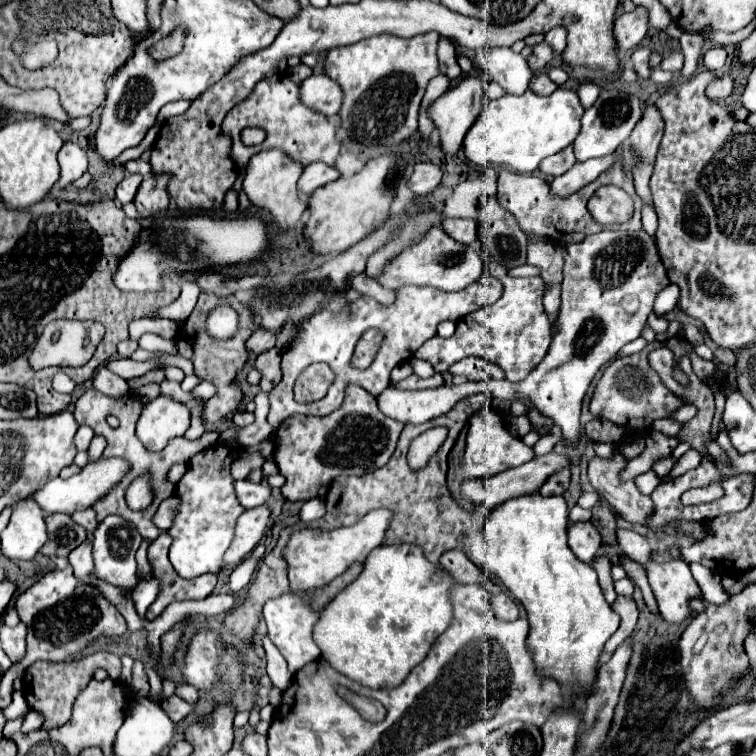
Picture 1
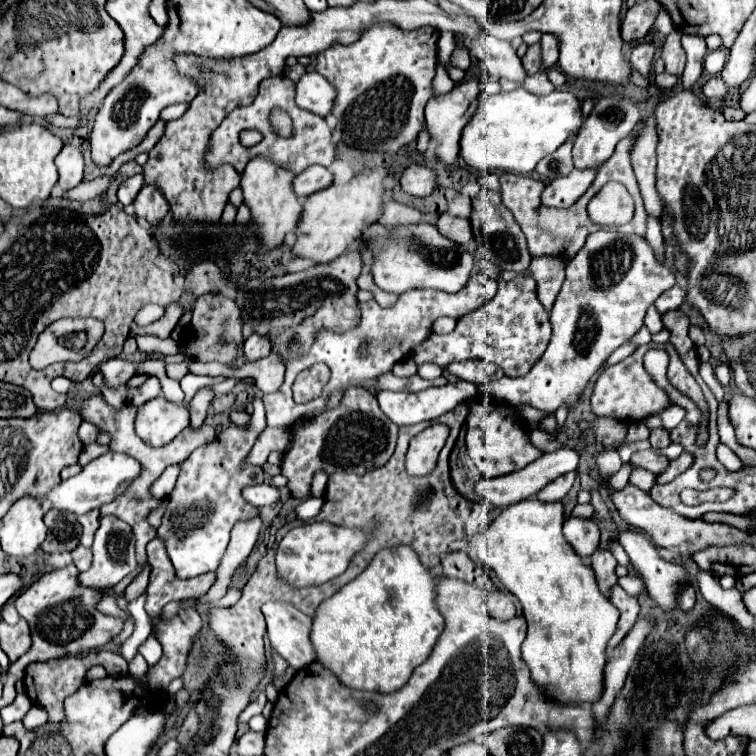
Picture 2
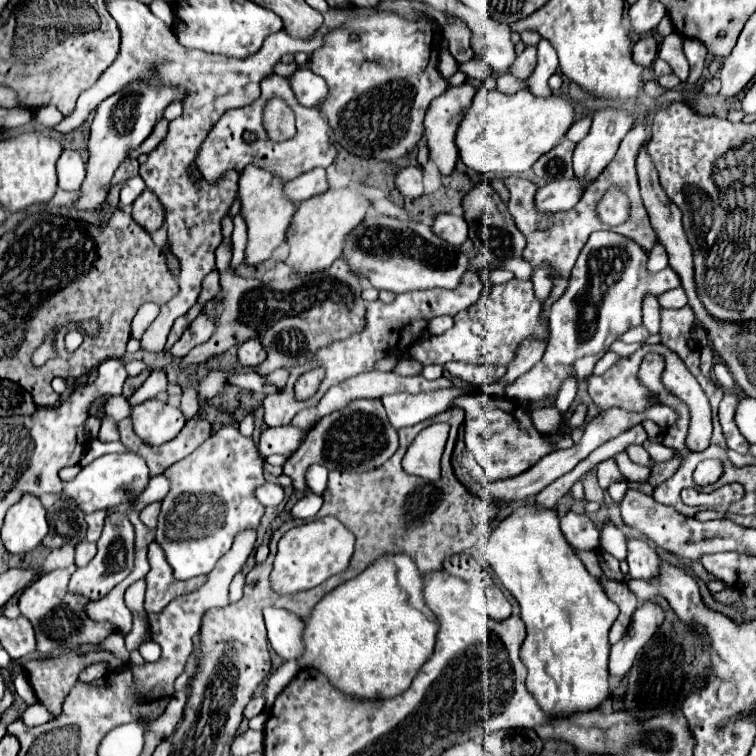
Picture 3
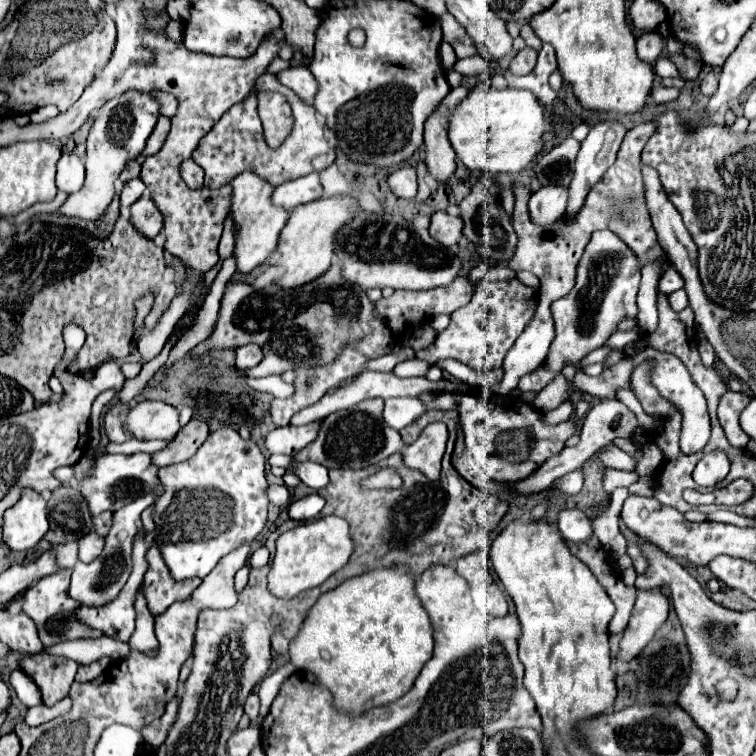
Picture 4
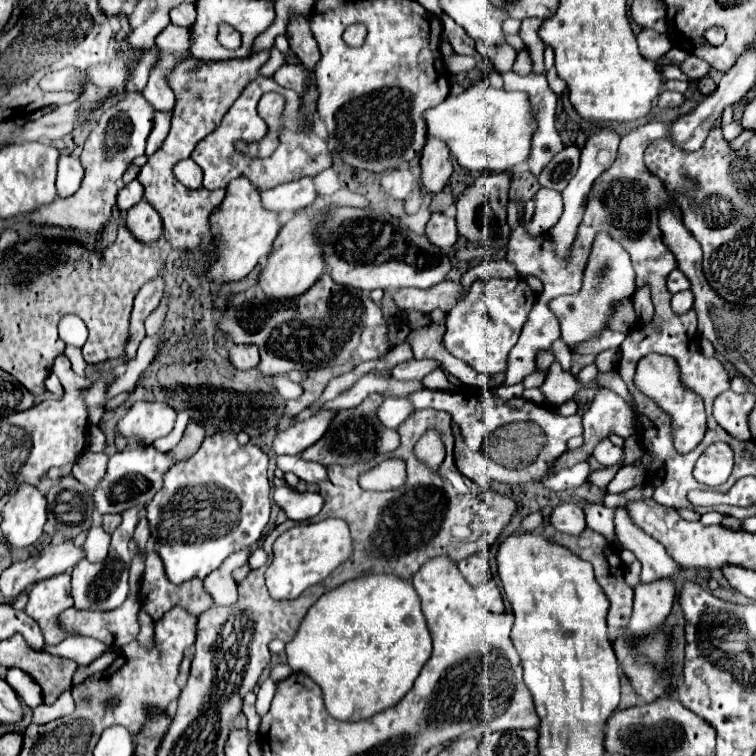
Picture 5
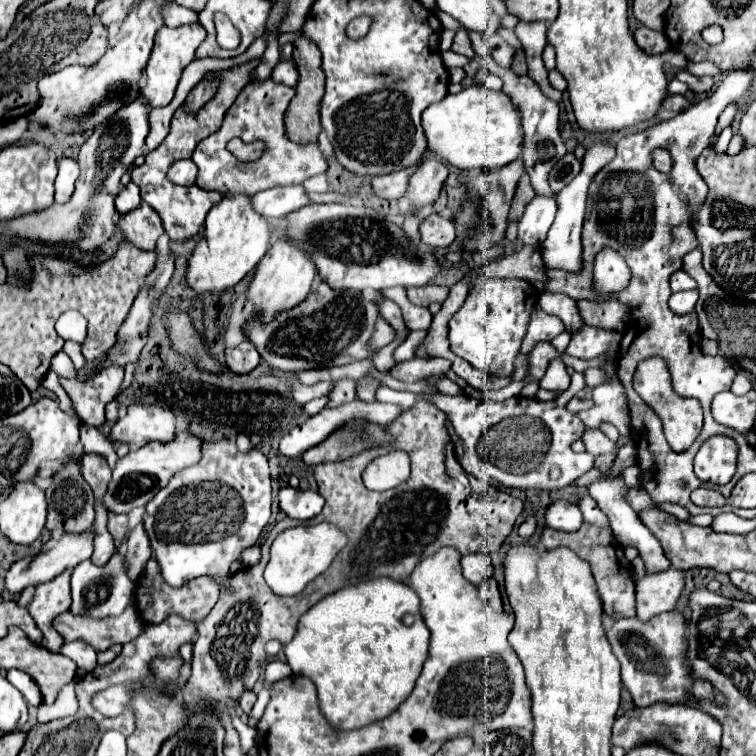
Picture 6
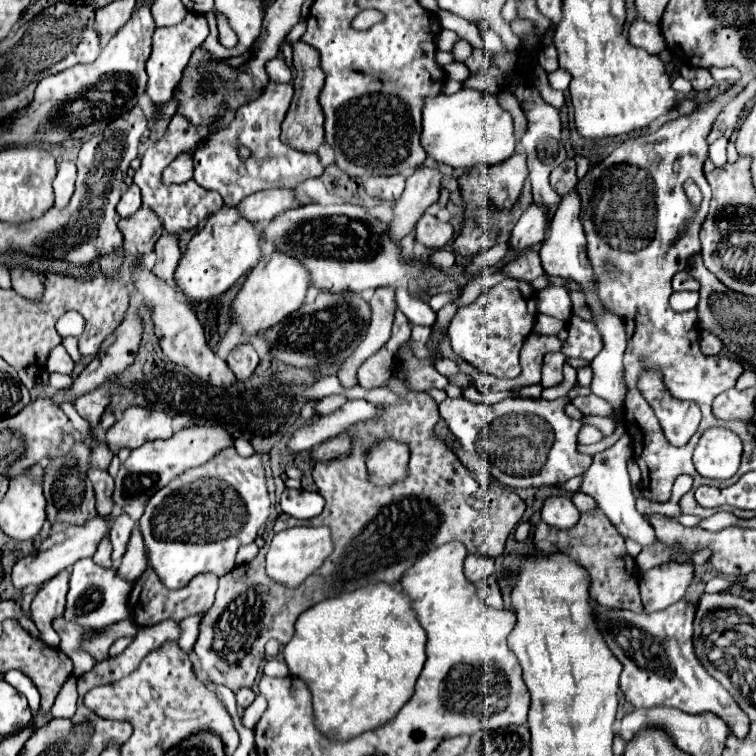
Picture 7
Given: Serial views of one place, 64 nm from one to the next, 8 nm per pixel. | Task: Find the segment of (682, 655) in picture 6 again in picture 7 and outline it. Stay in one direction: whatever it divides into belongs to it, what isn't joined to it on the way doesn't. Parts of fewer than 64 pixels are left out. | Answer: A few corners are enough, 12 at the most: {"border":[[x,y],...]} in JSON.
{"border":[[696,604],[600,608],[634,708],[712,712],[748,736],[728,690],[694,654]]}

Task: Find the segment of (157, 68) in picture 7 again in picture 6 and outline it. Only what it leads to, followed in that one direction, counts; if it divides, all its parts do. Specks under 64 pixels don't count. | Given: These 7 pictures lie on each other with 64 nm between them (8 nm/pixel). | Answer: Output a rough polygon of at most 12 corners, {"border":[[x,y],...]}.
{"border":[[202,24],[156,32],[142,94],[154,108],[174,98],[204,40]]}

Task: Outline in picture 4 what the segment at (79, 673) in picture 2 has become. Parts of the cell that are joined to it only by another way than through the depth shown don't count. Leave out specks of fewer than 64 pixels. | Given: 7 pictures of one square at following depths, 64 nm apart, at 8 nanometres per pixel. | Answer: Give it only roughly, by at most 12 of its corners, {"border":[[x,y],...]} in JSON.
{"border":[[46,652],[26,656],[32,676],[46,706],[62,700],[78,662]]}

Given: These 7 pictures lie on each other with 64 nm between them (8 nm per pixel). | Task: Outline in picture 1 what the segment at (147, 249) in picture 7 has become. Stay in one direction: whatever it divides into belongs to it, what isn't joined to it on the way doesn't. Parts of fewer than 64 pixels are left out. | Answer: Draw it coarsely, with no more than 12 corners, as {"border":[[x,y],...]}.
{"border":[[150,174],[134,198],[142,218],[168,210],[168,176]]}

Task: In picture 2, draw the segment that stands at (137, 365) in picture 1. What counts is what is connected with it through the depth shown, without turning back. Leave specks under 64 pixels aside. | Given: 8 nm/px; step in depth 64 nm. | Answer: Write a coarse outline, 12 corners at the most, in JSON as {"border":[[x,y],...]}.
{"border":[[122,358],[102,364],[104,382],[118,388],[136,374],[134,362]]}

